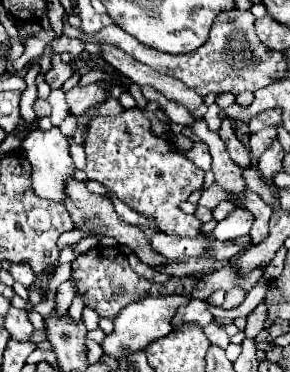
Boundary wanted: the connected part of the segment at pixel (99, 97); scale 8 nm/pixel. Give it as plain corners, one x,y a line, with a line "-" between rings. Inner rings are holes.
93,83
85,87
73,87
67,91
67,104
70,112
76,116
82,115
89,108
108,99
108,91
102,86

